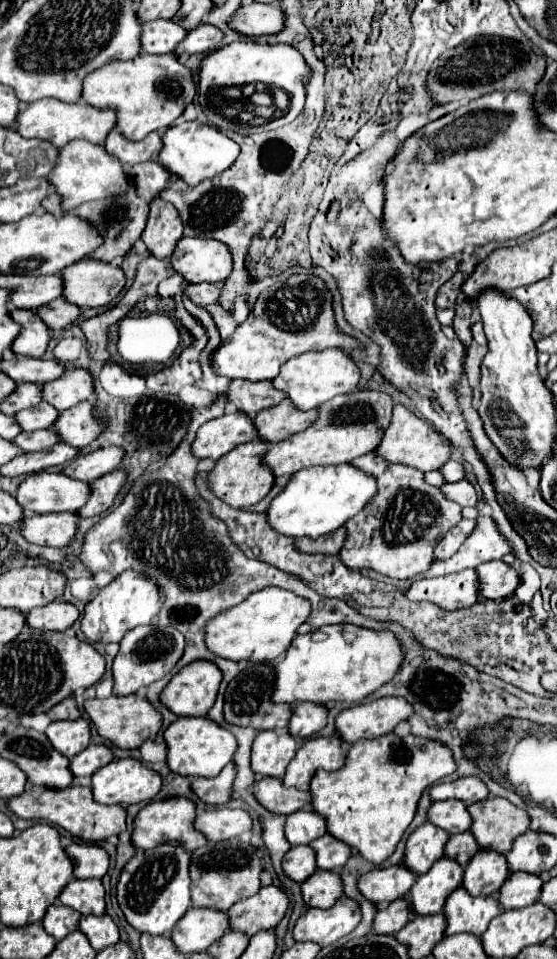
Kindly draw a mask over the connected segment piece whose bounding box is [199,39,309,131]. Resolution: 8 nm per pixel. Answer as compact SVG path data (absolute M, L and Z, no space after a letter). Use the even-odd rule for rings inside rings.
M239 39L229 43L213 53L209 53L199 67L199 105L209 119L209 123L221 131L233 131L233 119L225 117L223 111L217 107L217 101L227 101L225 93L217 93L223 87L243 87L247 83L265 83L269 87L281 87L291 103L289 111L281 117L281 125L291 123L305 105L305 81L309 79L309 67L301 53L285 43L267 43L255 39Z

